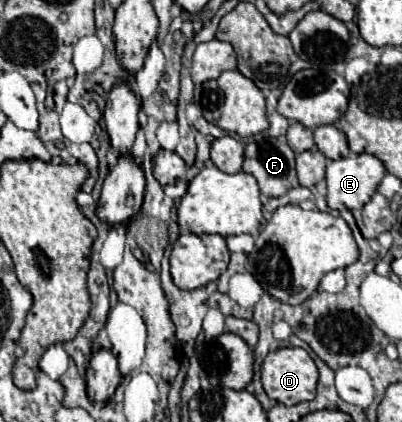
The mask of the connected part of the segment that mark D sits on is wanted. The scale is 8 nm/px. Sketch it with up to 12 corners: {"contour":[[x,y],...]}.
{"contour":[[303,348],[265,356],[261,382],[285,406],[313,400],[317,366]]}

